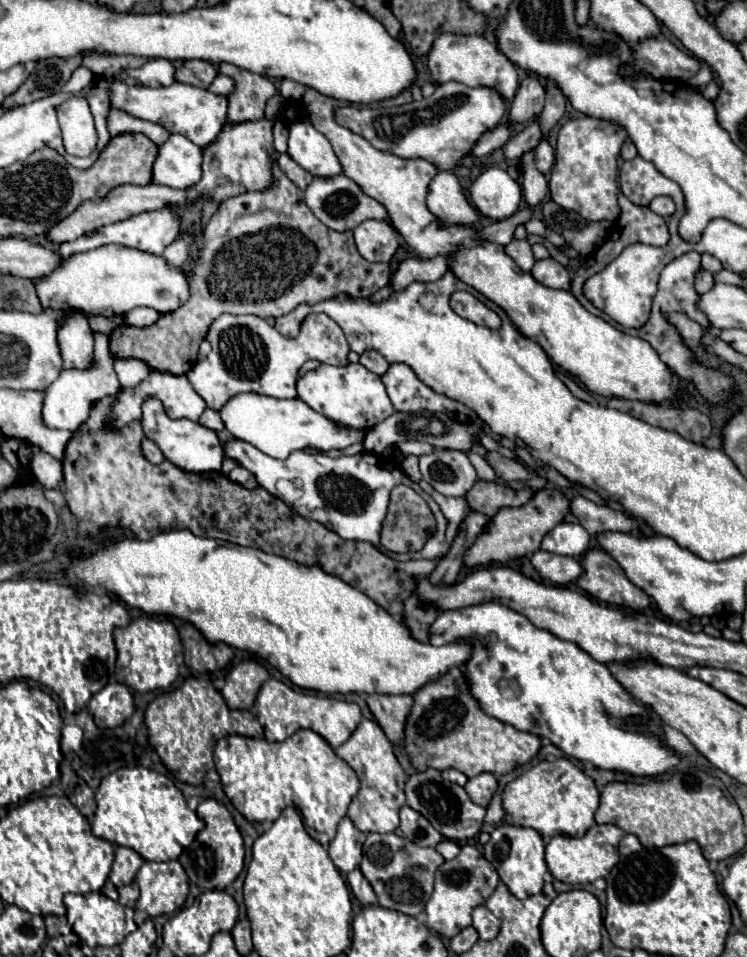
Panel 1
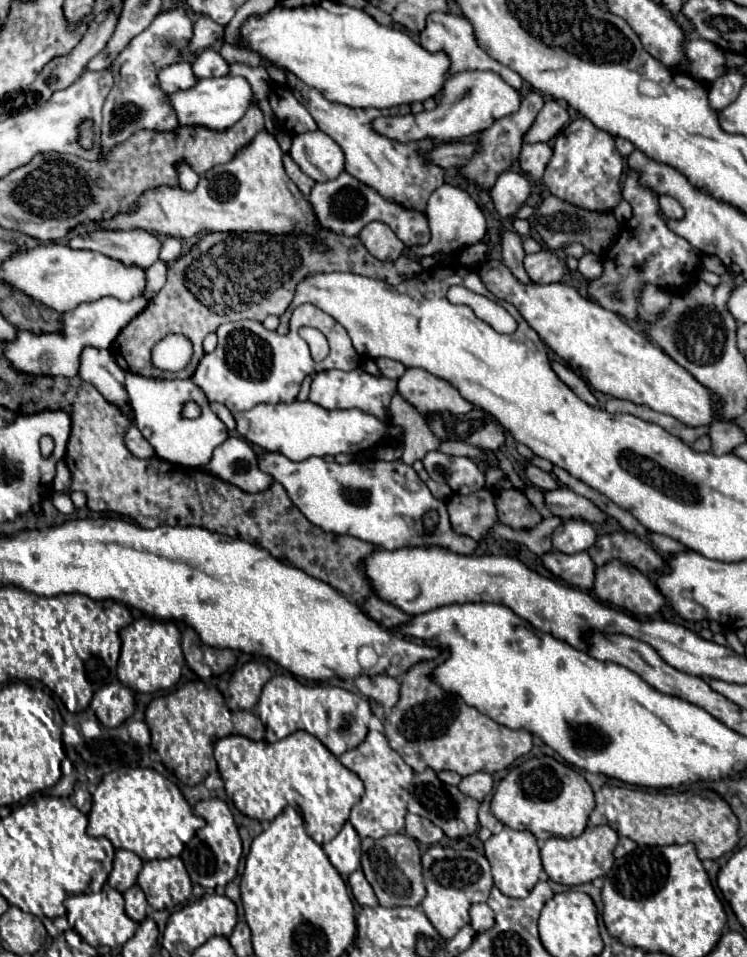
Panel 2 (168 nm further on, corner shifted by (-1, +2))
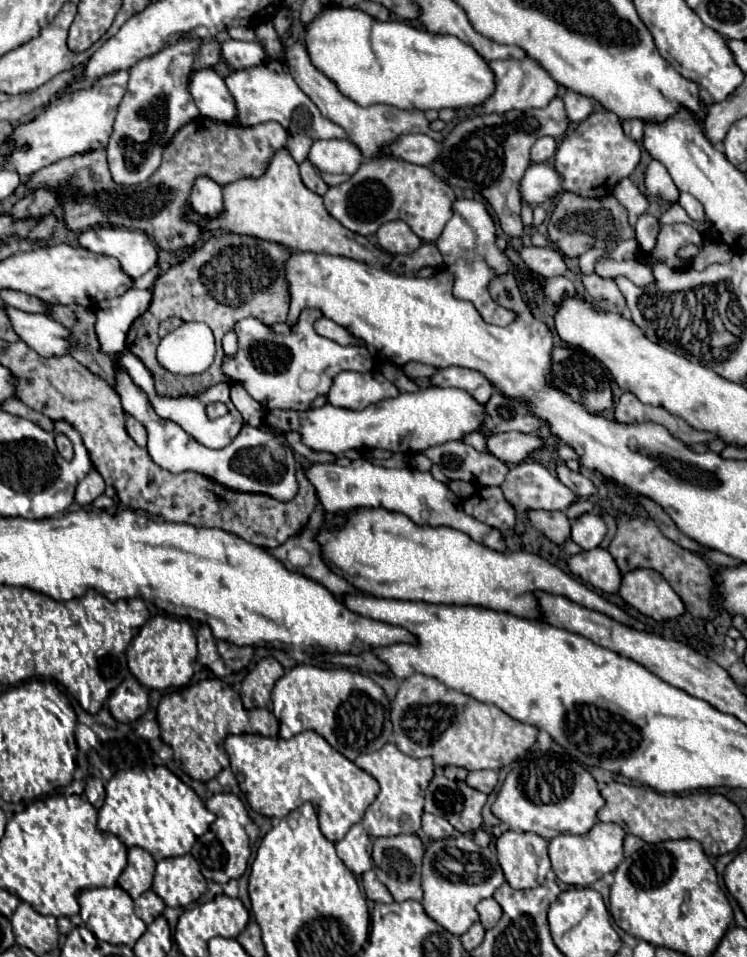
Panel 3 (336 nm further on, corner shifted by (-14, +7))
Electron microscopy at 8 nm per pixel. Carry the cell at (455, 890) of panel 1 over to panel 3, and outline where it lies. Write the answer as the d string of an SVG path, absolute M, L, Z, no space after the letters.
M452 837L434 841L424 853L422 905L436 923L440 923L444 929L448 929L454 935L462 935L470 929L470 925L478 919L478 913L476 913L478 901L492 897L502 883L504 883L504 873L498 865L496 855L490 849L478 847L468 837L460 841Z

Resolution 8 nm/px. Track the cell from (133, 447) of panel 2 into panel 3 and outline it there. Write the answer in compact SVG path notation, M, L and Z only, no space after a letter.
M128 415L128 419L126 419L126 431L128 431L128 435L130 435L140 447L146 447L148 433L146 433L146 429L144 429L144 425L142 425L140 421L136 421L134 417Z

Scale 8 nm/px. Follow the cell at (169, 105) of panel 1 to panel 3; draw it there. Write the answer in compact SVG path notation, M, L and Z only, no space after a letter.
M266 61L250 69L234 71L224 81L236 103L236 119L240 125L248 127L264 121L278 121L288 133L302 133L310 139L346 139L346 131L326 119L312 99L296 85L286 63Z

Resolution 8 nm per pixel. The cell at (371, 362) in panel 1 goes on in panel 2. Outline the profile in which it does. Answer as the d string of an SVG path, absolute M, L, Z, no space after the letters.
M377 358L375 362L377 362L381 374L385 378L391 378L391 380L399 380L405 374L405 370L407 370L401 362L395 362L395 360L389 360L389 358Z

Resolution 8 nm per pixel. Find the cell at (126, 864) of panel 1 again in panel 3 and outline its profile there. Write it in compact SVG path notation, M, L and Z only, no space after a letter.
M130 847L128 849L128 865L118 877L118 885L132 897L140 897L144 891L152 887L152 877L154 877L156 861L154 857L140 849L140 847Z

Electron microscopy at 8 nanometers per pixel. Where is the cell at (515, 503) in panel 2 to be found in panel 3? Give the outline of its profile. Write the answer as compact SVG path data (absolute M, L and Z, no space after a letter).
M530 509L526 513L532 527L544 533L552 543L562 545L570 537L570 523L562 511L544 511L544 509Z

